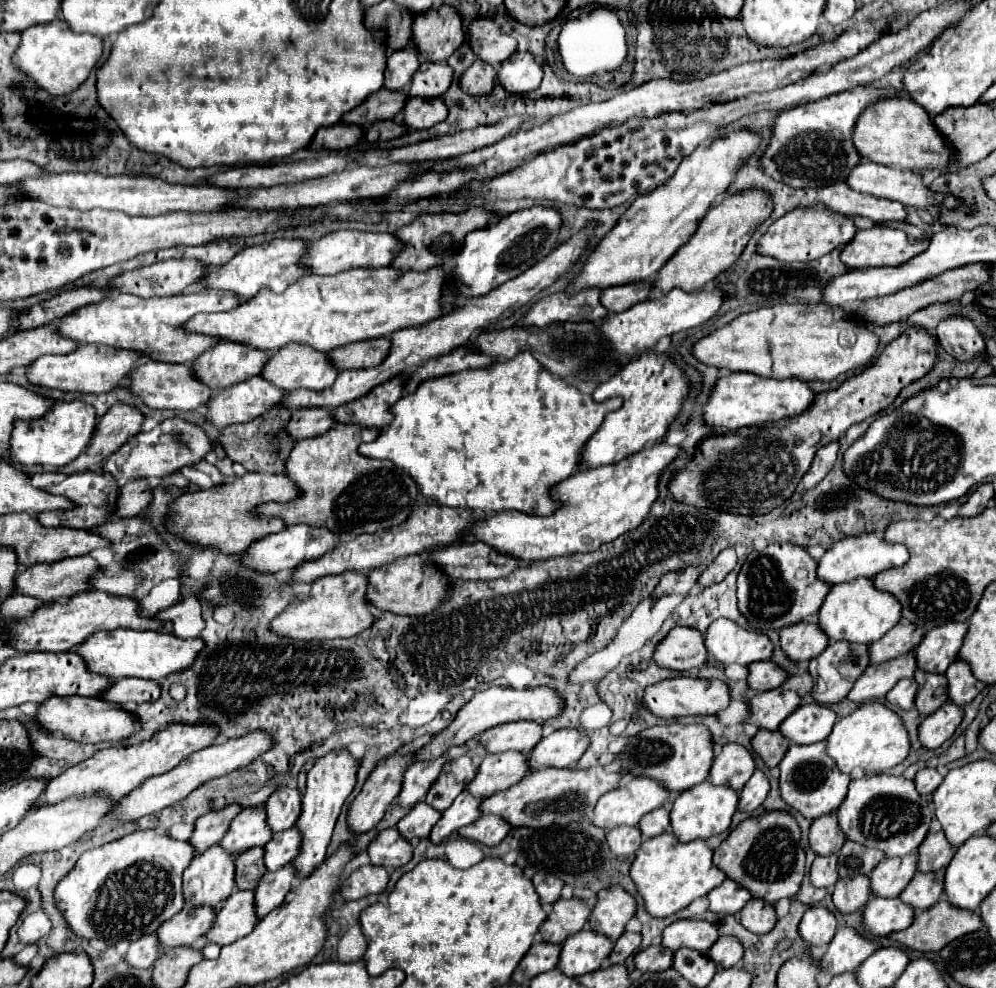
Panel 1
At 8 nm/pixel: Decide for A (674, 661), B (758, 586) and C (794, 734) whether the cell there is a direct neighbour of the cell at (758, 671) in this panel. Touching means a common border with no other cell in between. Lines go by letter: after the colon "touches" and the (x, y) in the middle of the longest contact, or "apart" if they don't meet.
A: apart
B: apart
C: apart

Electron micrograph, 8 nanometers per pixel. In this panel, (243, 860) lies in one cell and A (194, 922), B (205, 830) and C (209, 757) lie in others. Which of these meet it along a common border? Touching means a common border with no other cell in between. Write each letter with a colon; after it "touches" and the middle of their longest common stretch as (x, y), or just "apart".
A: apart
B: apart
C: apart

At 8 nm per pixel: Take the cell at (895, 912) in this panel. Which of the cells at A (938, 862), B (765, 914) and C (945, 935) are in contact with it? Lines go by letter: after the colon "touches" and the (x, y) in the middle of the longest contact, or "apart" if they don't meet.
A: apart
B: apart
C: touches (907, 926)

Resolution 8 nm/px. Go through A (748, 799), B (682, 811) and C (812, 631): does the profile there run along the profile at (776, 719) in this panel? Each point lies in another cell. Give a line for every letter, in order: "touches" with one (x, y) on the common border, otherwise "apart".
A: apart
B: apart
C: apart

